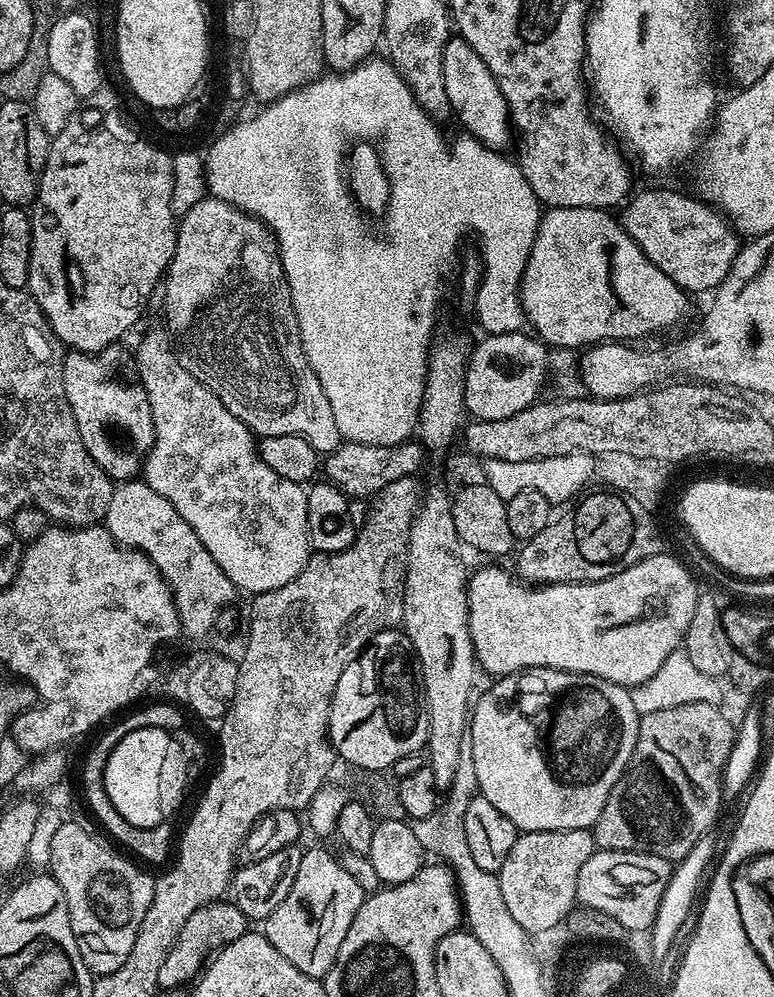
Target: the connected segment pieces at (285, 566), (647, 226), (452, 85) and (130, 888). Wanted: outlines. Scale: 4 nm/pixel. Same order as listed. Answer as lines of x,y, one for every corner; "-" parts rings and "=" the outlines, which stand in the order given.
148,336
134,356
134,372
146,390
152,407
152,443
142,460
142,479
162,498
166,498
186,518
186,522
210,552
210,558
222,566
222,574
230,578
241,593
259,594
276,590
290,582
308,561
307,494
301,485
274,474
262,462
257,437
212,393
178,362
169,341
=
648,188
645,192
638,192
623,205
624,213
619,213
618,219
626,234
630,234
630,238
634,238
636,245
644,251
646,258
650,258
650,262
654,262
654,266
658,266
662,274
669,276
689,294
704,291
707,293
715,289
717,284
721,284
731,266
728,256
736,256
738,251
737,233
730,227
727,219
711,204
695,195
692,197
684,192
671,192
668,188
=
459,34
453,35
442,50
442,78
446,82
446,98
449,109
460,119
465,133
481,140
487,148
507,149
510,121
508,103
486,62
474,54
474,50
=
62,822
50,838
47,862
51,876
58,886
62,886
80,956
89,973
97,977
118,970
118,966
126,962
138,926
150,906
154,887
153,877
148,877
143,867
112,848
107,848
98,837
91,836
82,825

